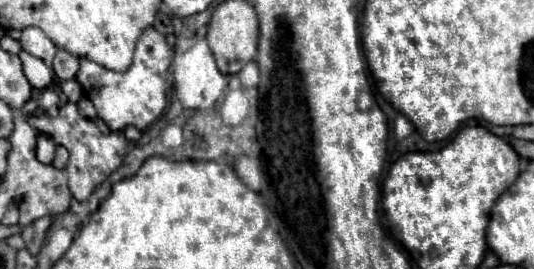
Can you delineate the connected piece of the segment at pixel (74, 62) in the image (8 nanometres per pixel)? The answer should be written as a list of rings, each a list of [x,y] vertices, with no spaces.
[[[57,51],[55,59],[53,59],[53,71],[61,81],[67,79],[75,79],[77,71],[79,71],[79,59],[67,51]]]

